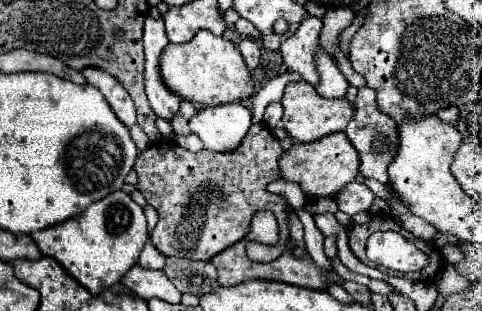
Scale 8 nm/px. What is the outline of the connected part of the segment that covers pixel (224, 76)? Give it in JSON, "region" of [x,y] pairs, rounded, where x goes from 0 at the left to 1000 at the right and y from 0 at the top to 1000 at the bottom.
{"region":[[[413,96],[388,141],[351,141],[334,174],[334,257],[359,302],[413,341],[500,328],[525,302],[525,251],[496,161],[463,116]]]}

